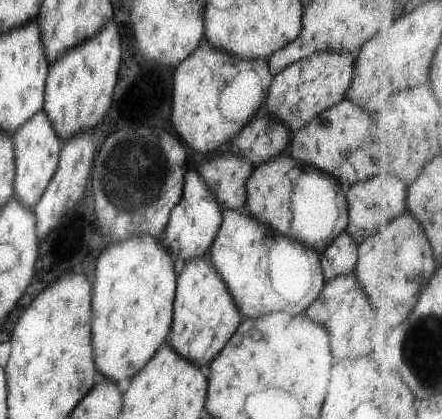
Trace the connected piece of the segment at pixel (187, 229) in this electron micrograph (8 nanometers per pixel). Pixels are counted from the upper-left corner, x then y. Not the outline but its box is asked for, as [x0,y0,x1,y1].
[160,169,223,274]

